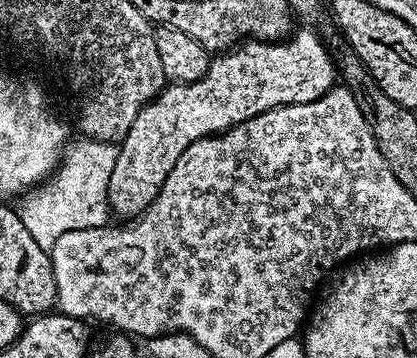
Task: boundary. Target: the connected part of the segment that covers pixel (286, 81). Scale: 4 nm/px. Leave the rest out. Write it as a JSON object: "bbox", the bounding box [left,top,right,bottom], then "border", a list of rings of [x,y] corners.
{"bbox":[107,29,336,221],"border":[[[302,29],[306,31],[295,30],[285,41],[277,43],[267,43],[265,41],[242,41],[237,44],[236,49],[227,50],[225,53],[219,54],[217,57],[211,58],[210,67],[199,80],[191,83],[171,82],[163,87],[162,92],[153,99],[144,109],[140,109],[140,113],[136,117],[136,121],[132,121],[132,129],[128,129],[128,133],[117,144],[118,156],[116,157],[116,165],[113,166],[112,177],[108,183],[107,201],[110,203],[110,211],[116,216],[123,215],[123,220],[130,221],[142,214],[146,210],[146,206],[156,197],[156,193],[160,193],[160,185],[164,185],[164,181],[168,177],[168,173],[172,173],[172,165],[176,165],[176,161],[180,161],[180,153],[184,153],[184,149],[188,149],[188,145],[192,145],[192,141],[200,141],[205,139],[207,135],[219,135],[222,131],[226,131],[230,127],[240,125],[244,121],[248,121],[252,117],[256,117],[260,113],[264,113],[268,109],[276,109],[284,105],[292,105],[293,103],[307,103],[308,101],[316,101],[324,93],[328,93],[331,87],[336,83],[336,68],[334,66],[333,54],[328,50],[325,42],[318,40],[319,32],[314,29]]]}

